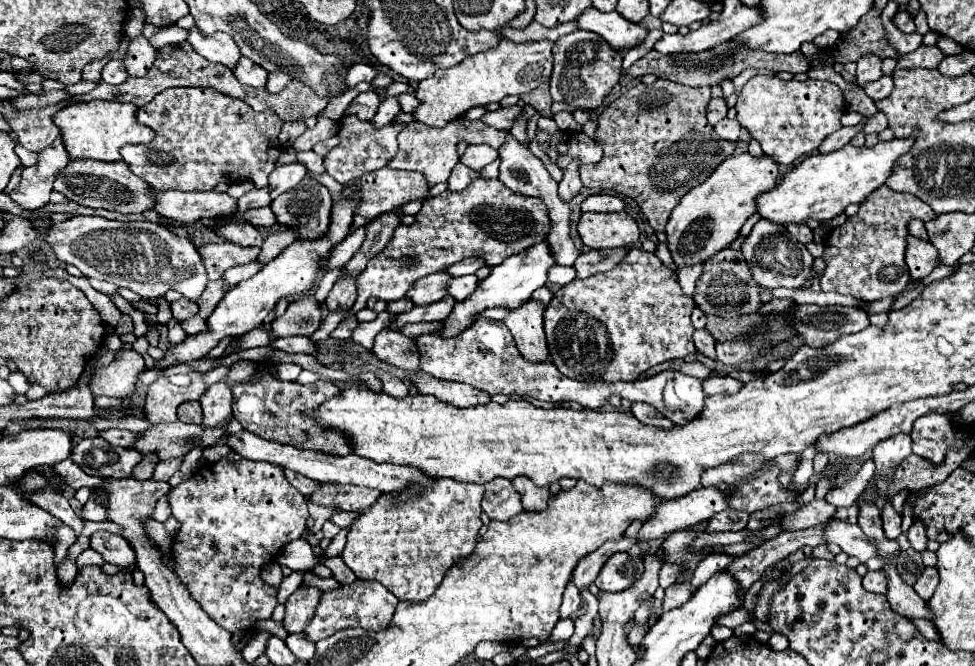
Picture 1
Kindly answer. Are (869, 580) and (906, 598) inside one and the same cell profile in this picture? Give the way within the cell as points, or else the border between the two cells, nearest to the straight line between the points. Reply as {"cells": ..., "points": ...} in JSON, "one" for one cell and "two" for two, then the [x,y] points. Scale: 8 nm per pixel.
{"cells":"two","points":[[882,571],[882,573],[885,573],[886,577],[888,578],[888,590],[886,591],[886,595]]}

